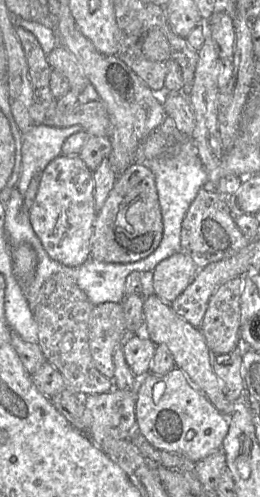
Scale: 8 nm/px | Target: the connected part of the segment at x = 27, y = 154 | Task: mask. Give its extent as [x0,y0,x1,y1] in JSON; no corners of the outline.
[17,125,84,197]

